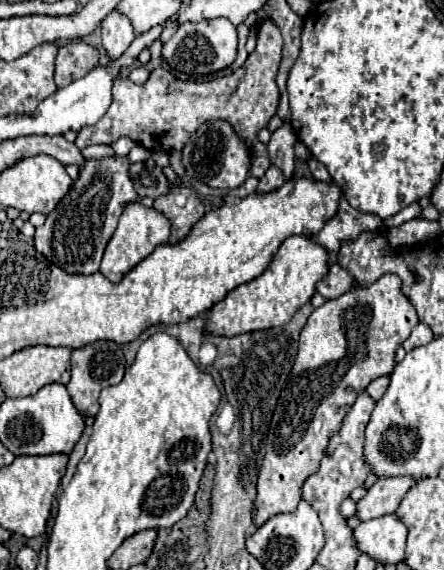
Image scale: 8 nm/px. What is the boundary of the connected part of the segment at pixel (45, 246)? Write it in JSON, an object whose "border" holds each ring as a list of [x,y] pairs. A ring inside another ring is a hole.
{"border":[[[103,157],[85,159],[79,177],[67,191],[67,195],[57,203],[57,207],[47,215],[45,225],[35,231],[35,249],[43,253],[51,263],[59,265],[69,273],[95,273],[103,257],[103,249],[111,239],[123,207],[137,199],[137,191],[129,177],[127,157]]]}

